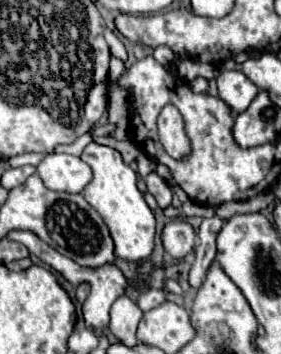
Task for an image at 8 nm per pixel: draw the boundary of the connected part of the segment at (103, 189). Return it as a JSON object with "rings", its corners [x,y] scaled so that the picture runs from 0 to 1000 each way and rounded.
{"rings":[[[345,401],[302,412],[288,452],[310,458],[331,480],[331,508],[295,537],[295,554],[381,633],[395,672],[409,684],[409,723],[459,740],[523,734],[544,712],[544,684],[552,684],[552,616],[509,548],[488,531],[480,480],[466,480],[466,469],[438,458],[431,435],[409,418]]]}

